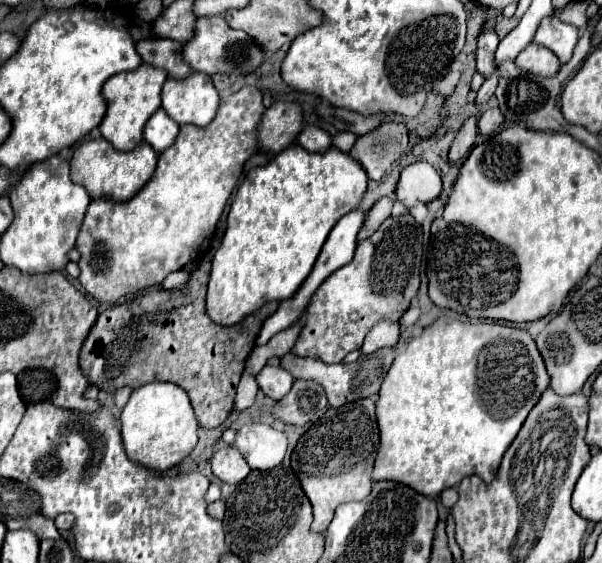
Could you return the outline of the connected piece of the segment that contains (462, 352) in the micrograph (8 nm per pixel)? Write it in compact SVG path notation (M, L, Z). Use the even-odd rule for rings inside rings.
M440 319L434 325L426 327L424 333L420 337L410 339L410 343L406 345L406 349L402 353L396 355L396 359L392 361L392 367L388 369L384 383L380 387L380 399L376 401L376 419L378 419L378 429L380 429L380 447L378 447L378 455L376 455L376 463L374 463L374 471L372 471L372 481L382 481L382 479L390 479L396 483L404 483L408 487L412 487L416 493L422 493L426 497L436 497L440 495L444 489L458 485L464 477L470 475L478 475L482 481L490 483L496 475L496 469L502 461L504 451L510 447L510 443L514 441L514 437L518 435L524 419L528 417L530 409L536 405L536 401L540 399L542 391L550 385L550 377L546 373L544 361L536 349L534 339L522 331L522 329L514 329L508 325L500 325L498 321L480 321L480 323L460 323L460 321L452 321L452 319ZM502 369L504 373L500 373L498 377L492 377L492 371ZM498 381L506 381L504 387L500 387L496 391Z

